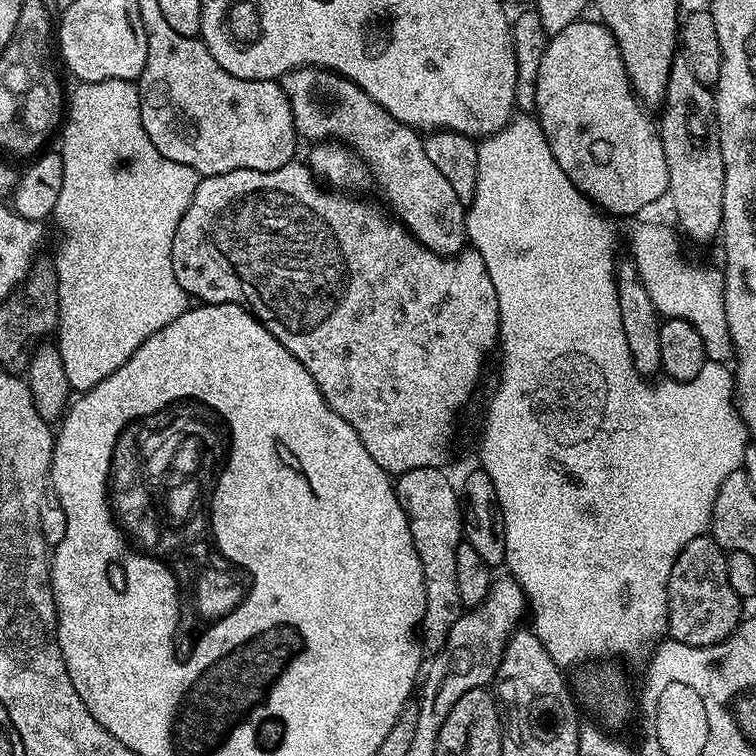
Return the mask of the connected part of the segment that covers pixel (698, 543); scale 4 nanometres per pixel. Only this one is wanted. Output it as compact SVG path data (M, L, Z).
M705 534L686 542L670 570L668 583L668 632L686 646L705 648L721 644L740 625L742 598L734 594L726 575L728 557L717 540Z

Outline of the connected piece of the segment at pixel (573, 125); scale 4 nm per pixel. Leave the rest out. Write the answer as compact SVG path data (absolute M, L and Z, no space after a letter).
M588 18L576 19L572 24L566 26L561 33L551 37L545 46L545 54L542 56L542 62L538 69L536 84L537 102L534 112L546 134L546 142L550 142L550 150L554 154L558 166L568 175L570 182L574 182L576 189L583 192L597 209L603 210L605 213L613 212L616 216L632 216L635 212L650 207L655 200L665 199L668 190L668 171L666 170L666 154L662 150L657 121L648 117L649 109L641 104L636 93L632 91L632 83L626 74L626 66L622 62L622 54L606 25L596 18L593 18L593 20L588 20Z

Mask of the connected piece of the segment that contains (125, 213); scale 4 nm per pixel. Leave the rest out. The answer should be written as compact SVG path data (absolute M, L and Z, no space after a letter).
M103 80L102 82L83 82L75 85L77 88L67 93L66 115L62 120L64 137L60 140L58 151L62 158L62 190L58 194L54 221L60 227L60 249L54 255L54 267L58 278L58 314L60 326L58 329L58 347L62 366L66 369L69 389L83 394L89 392L98 382L102 382L118 366L122 366L162 326L170 326L174 318L178 318L190 307L190 297L178 286L178 278L174 278L172 265L172 247L174 246L174 230L178 230L178 222L182 222L182 214L190 206L190 198L194 198L194 190L198 190L198 182L202 179L199 172L190 166L182 166L182 162L170 162L170 158L162 158L158 150L154 150L154 142L146 138L146 130L142 130L142 114L140 113L140 90L131 80Z

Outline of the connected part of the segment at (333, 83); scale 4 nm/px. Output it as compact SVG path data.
M319 66L295 68L279 81L290 102L297 137L311 142L343 142L365 164L380 183L397 212L399 223L424 248L439 256L456 256L469 243L466 231L466 204L454 194L454 186L430 162L421 133L391 116L362 86Z

